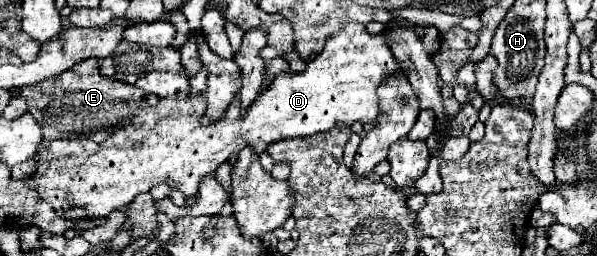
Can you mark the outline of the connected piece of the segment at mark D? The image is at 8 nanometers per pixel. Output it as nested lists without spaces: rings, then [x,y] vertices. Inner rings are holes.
[[[349,23],[325,43],[325,49],[307,63],[307,69],[297,75],[281,73],[273,79],[273,83],[261,91],[257,101],[247,109],[247,115],[241,117],[241,107],[235,95],[229,105],[225,117],[219,123],[209,127],[201,127],[199,121],[205,115],[205,97],[185,97],[185,99],[161,99],[155,107],[141,107],[129,119],[127,127],[117,129],[103,143],[95,143],[91,139],[59,139],[59,141],[43,141],[37,149],[35,171],[25,175],[25,183],[29,189],[37,191],[43,201],[53,205],[59,217],[63,219],[97,219],[107,217],[111,211],[127,207],[139,193],[147,193],[151,187],[159,183],[173,181],[173,189],[181,191],[185,197],[195,197],[199,191],[199,183],[205,175],[215,173],[221,163],[225,163],[231,155],[239,153],[243,147],[253,147],[257,155],[261,155],[267,145],[289,139],[289,137],[309,137],[315,133],[329,131],[337,123],[351,125],[355,121],[373,123],[381,115],[377,87],[399,71],[399,63],[393,57],[387,37],[383,33],[371,35],[363,23]]]

